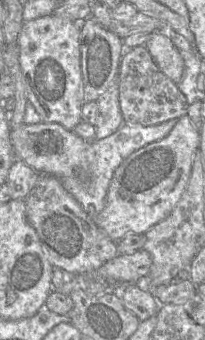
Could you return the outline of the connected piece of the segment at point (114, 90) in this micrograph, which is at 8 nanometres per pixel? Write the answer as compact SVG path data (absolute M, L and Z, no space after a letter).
M117 83L113 84L96 102L99 115L94 125L95 135L96 139L102 139L113 134L123 124L127 123L120 111Z

